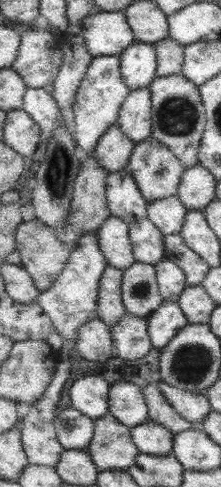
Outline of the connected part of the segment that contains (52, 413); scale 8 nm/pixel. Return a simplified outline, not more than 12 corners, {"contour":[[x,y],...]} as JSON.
{"contour":[[68,359],[23,418],[29,464],[56,468],[65,448],[56,407],[70,379]]}

